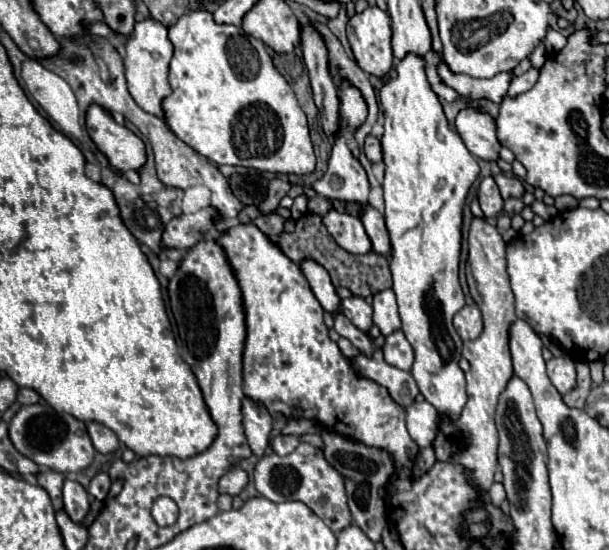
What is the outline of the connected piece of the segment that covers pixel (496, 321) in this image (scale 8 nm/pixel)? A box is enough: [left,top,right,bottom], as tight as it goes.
[433,217,517,491]

